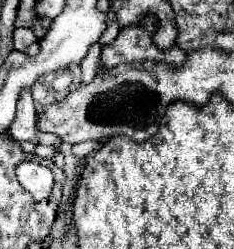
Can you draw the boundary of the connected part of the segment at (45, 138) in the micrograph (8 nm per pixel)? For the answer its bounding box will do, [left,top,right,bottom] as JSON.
[36,127,62,152]

